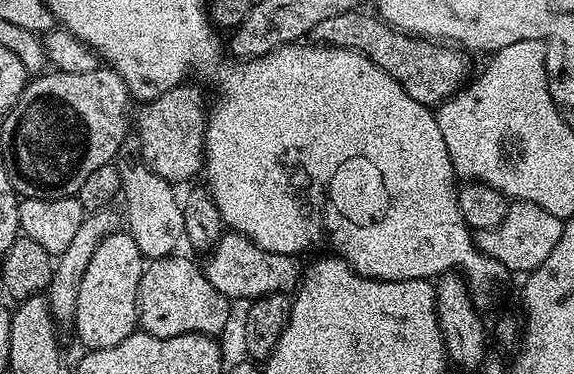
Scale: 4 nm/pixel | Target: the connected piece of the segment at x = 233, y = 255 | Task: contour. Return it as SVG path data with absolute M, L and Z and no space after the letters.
M232 230L226 231L222 235L213 251L208 253L206 260L209 261L204 261L203 264L205 277L211 282L211 286L215 286L215 290L219 290L219 294L229 297L230 300L249 299L255 301L261 299L262 296L289 294L300 285L303 279L303 268L302 265L297 265L297 262L299 262L297 256L268 252L259 246L255 246L255 242L251 242L245 236L240 236Z

